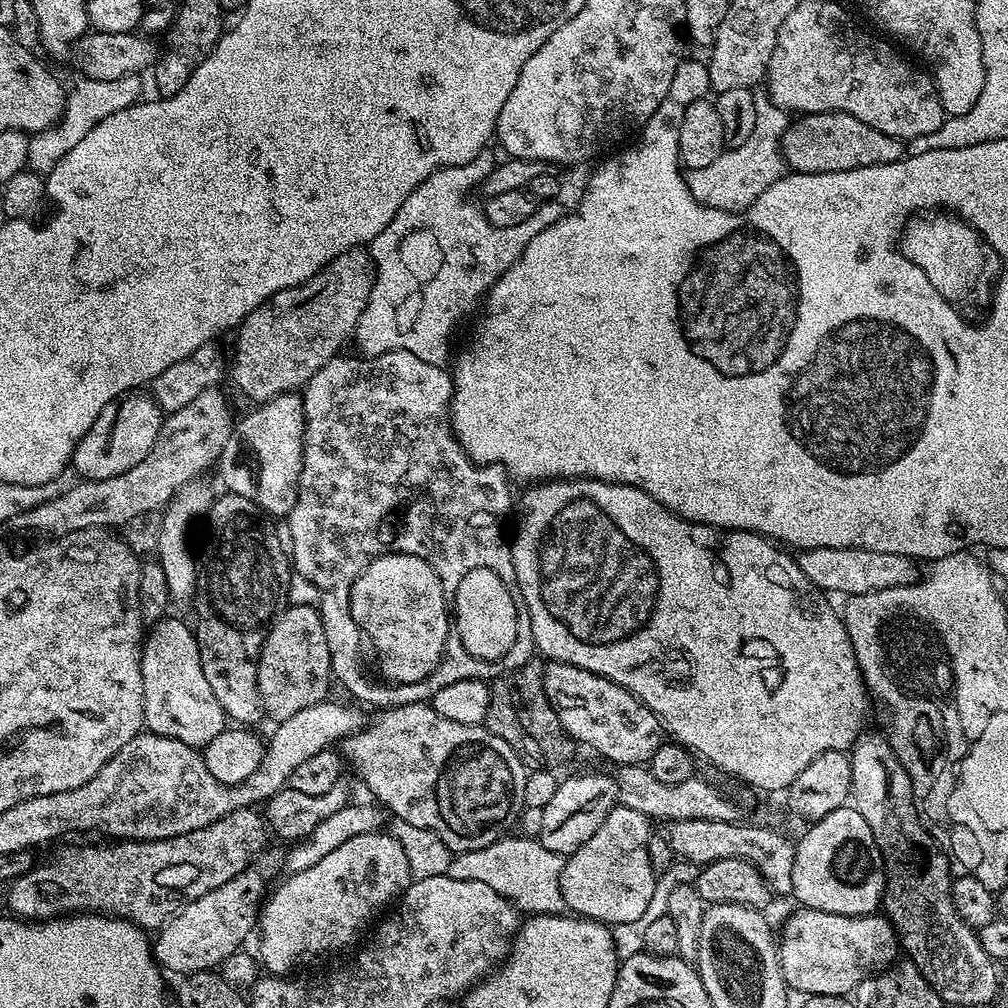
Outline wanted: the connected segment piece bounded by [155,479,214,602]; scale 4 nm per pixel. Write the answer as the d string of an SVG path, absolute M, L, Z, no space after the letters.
M203 479L192 480L163 509L159 517L160 533L156 543L155 553L158 555L162 570L166 574L166 586L170 586L170 594L173 601L179 600L191 601L196 593L196 581L198 579L198 556L192 553L192 548L188 545L188 531L192 528L192 523L196 519L203 517L212 506L214 493L208 484L204 484Z

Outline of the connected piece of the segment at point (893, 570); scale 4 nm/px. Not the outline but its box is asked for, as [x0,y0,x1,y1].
[794,546,918,598]

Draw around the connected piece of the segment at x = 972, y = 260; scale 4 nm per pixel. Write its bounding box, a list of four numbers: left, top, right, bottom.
[898,214,984,304]

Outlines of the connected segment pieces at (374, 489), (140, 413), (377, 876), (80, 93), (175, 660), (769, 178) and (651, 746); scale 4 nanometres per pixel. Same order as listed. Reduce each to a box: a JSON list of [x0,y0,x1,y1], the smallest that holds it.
[[286,350,518,710],[71,391,165,480],[258,830,413,976],[28,75,141,174],[140,618,226,750],[687,104,789,212],[544,660,665,765]]

